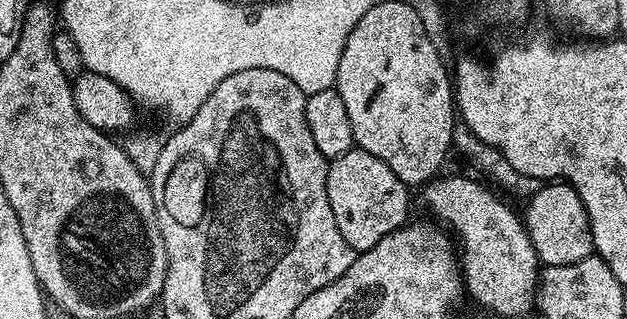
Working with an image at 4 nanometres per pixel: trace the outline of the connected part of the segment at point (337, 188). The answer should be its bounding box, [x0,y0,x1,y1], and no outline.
[327,147,409,254]

